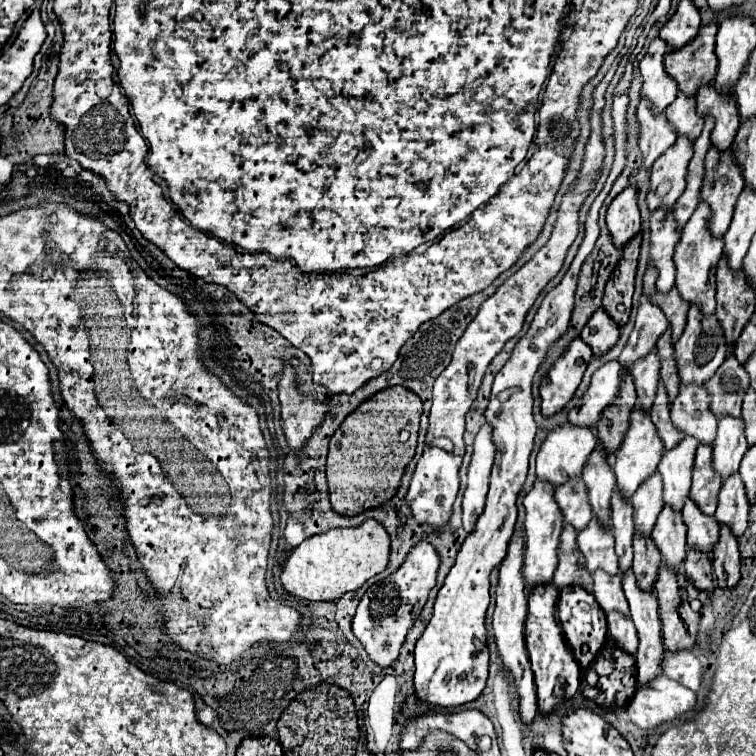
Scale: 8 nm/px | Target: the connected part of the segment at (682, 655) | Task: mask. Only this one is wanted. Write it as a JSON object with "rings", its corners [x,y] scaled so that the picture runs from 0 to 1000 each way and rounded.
{"rings":[[[898,860],[898,862],[877,862],[877,892],[888,899],[901,902],[903,907],[914,910],[917,915],[927,907],[927,892],[930,881],[925,878],[925,870],[917,862]]]}

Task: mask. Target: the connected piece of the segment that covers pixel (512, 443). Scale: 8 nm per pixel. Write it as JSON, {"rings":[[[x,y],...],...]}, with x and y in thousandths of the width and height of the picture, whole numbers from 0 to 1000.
{"rings":[[[829,85],[824,103],[819,106],[811,127],[811,164],[813,164],[813,214],[808,222],[808,230],[795,251],[795,257],[787,262],[776,294],[774,294],[774,315],[766,325],[763,339],[755,347],[755,354],[750,360],[750,376],[739,376],[731,381],[716,399],[697,442],[684,452],[676,474],[663,487],[663,492],[655,497],[652,519],[647,537],[642,542],[642,556],[652,569],[652,587],[655,587],[655,611],[649,622],[649,638],[644,651],[644,667],[642,677],[628,693],[628,704],[618,709],[612,725],[607,728],[604,743],[597,751],[586,778],[578,786],[575,794],[575,810],[570,823],[565,825],[560,841],[552,847],[549,854],[549,913],[554,926],[565,926],[575,934],[610,934],[623,926],[628,926],[644,902],[644,884],[647,884],[647,862],[644,862],[644,833],[642,833],[642,810],[647,802],[647,759],[655,749],[663,746],[663,741],[671,733],[671,720],[679,709],[681,688],[684,688],[684,653],[697,632],[697,608],[705,595],[705,579],[708,579],[708,556],[705,556],[705,524],[702,524],[702,508],[705,497],[718,479],[726,458],[747,442],[753,431],[753,421],[758,413],[758,392],[763,381],[763,368],[771,344],[782,336],[787,317],[792,312],[792,278],[798,272],[798,265],[803,262],[813,235],[827,222],[829,212],[829,140],[832,140],[832,114],[837,106],[837,85]]]}

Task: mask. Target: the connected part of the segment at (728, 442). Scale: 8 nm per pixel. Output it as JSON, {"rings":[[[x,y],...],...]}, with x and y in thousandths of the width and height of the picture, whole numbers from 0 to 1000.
{"rings":[[[954,550],[948,561],[948,579],[943,585],[943,616],[954,632],[967,630],[978,622],[980,606],[991,587],[983,569],[983,553]]]}

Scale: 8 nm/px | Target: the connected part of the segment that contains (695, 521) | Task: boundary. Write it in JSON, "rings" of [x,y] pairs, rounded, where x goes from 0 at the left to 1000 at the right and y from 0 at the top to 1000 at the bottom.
{"rings":[[[914,659],[906,661],[901,680],[909,696],[909,722],[925,725],[927,730],[940,730],[946,722],[946,714],[951,714],[951,690],[946,688],[946,683],[930,680],[914,664]]]}

